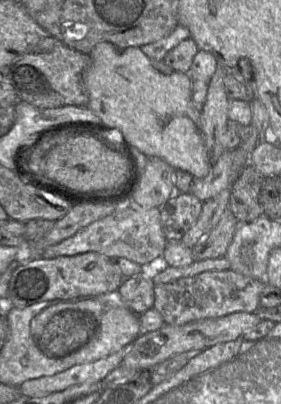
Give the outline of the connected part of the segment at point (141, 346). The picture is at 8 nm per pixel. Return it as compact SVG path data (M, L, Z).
M235 312L223 317L197 320L180 326L165 324L156 331L139 335L126 350L120 366L149 371L156 365L182 352L204 350L218 343L238 339L261 321L255 312Z

